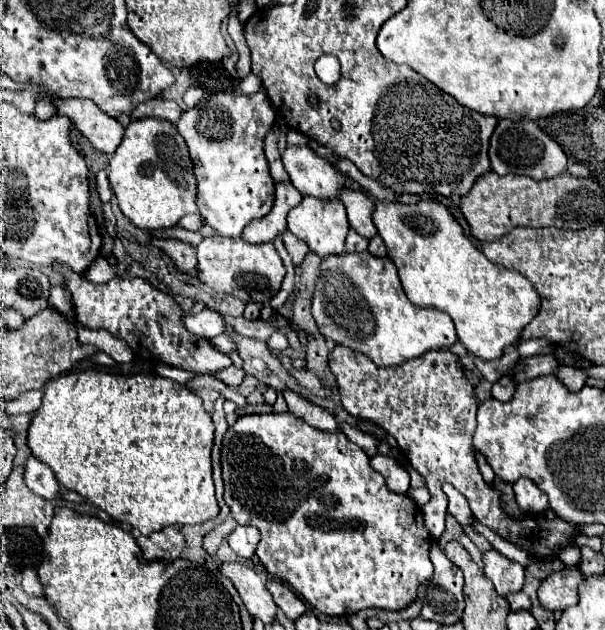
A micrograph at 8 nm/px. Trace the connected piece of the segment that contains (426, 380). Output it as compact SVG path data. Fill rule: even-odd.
M336 345L328 359L330 371L336 377L342 405L350 415L370 419L384 427L396 441L410 465L426 479L426 487L432 499L422 507L424 523L434 539L444 533L448 497L442 491L444 483L450 483L460 491L478 521L488 525L502 539L524 547L536 557L554 557L566 547L574 547L576 535L580 535L578 525L554 517L548 507L540 517L522 513L514 519L502 509L502 493L488 485L478 471L472 447L472 433L476 427L478 399L472 385L464 377L458 357L450 351L432 351L416 361L406 361L404 365L376 367L362 353L352 353L344 345Z

